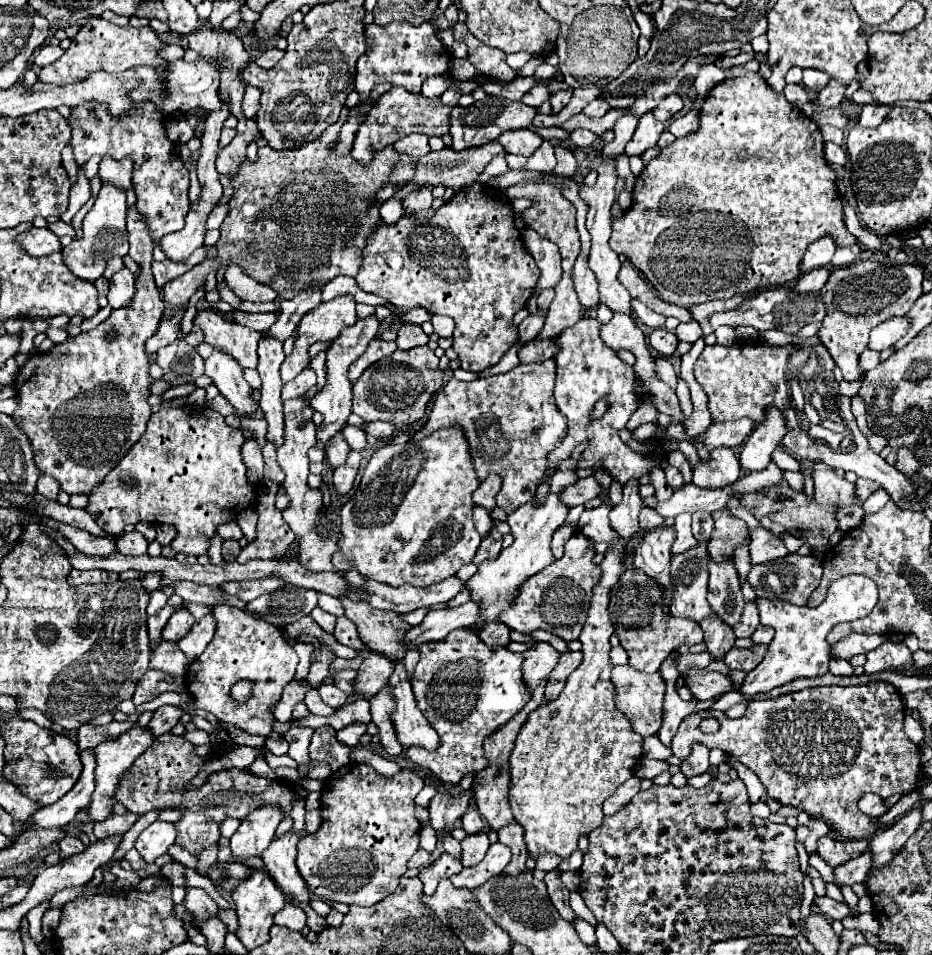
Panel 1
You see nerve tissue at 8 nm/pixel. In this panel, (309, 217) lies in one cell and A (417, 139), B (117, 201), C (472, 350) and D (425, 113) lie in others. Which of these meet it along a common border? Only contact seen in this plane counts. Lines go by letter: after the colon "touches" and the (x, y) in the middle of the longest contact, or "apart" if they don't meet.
A: touches (394, 149)
B: apart
C: touches (364, 245)
D: touches (372, 160)

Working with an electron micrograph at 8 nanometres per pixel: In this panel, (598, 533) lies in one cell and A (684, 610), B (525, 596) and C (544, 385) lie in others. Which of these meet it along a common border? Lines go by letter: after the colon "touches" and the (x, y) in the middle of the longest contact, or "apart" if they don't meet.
A: apart
B: touches (585, 537)
C: apart

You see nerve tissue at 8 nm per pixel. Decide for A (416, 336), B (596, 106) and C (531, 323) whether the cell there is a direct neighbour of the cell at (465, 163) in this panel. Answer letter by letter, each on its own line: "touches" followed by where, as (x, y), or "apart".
A: apart
B: apart
C: apart

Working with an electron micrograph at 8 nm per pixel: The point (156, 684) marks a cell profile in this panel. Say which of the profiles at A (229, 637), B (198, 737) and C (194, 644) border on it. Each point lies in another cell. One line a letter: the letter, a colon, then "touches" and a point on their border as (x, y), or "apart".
A: touches (186, 684)
B: apart
C: apart

